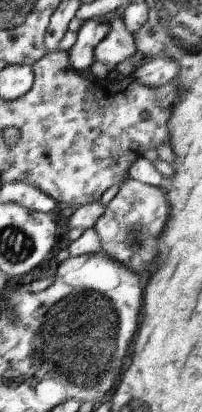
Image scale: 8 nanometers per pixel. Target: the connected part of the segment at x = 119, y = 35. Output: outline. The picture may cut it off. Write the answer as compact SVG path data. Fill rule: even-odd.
M114 17L109 23L110 31L94 49L95 61L102 61L108 67L121 68L127 59L138 54L134 33L124 25L123 18Z

